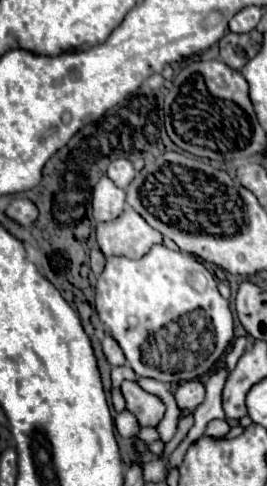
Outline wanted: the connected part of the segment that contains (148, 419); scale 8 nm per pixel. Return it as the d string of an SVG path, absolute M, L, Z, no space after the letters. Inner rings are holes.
M124 381L120 389L126 399L126 409L130 409L130 413L138 419L140 427L156 427L162 421L166 407L160 397L144 391L134 381Z

